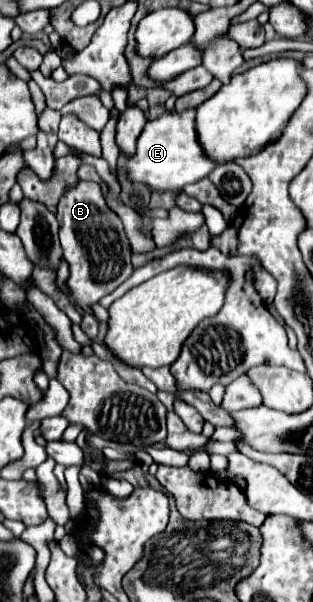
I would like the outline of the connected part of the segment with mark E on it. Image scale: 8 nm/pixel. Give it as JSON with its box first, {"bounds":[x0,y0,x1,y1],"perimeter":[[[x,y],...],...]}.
{"bounds":[125,110,215,192],"perimeter":[[[185,110],[181,114],[177,112],[165,112],[155,120],[149,120],[137,140],[137,150],[133,156],[127,158],[125,164],[125,176],[127,180],[131,180],[133,184],[143,184],[147,188],[151,188],[153,192],[179,192],[183,190],[183,186],[197,182],[201,178],[205,178],[209,174],[209,170],[213,170],[215,164],[209,162],[209,158],[205,158],[199,142],[197,142],[197,130],[195,130],[195,122],[193,122],[193,110]]]}

